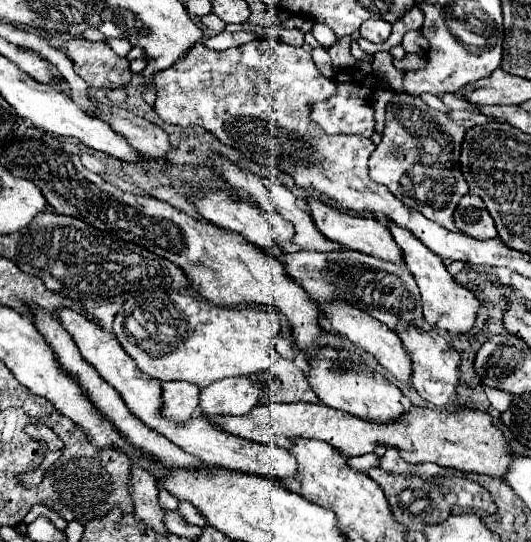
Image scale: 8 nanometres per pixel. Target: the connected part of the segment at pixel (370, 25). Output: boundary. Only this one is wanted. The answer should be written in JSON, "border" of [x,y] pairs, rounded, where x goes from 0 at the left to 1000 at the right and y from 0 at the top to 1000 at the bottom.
{"border":[[[693,37],[689,44],[682,44],[678,52],[678,66],[704,77],[704,81],[719,81],[731,74],[738,59],[738,44],[723,41],[723,37]]]}

